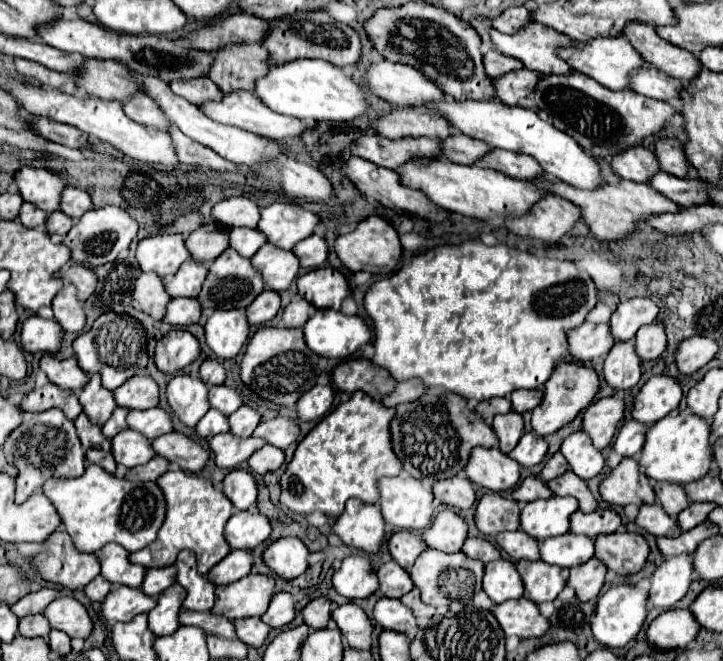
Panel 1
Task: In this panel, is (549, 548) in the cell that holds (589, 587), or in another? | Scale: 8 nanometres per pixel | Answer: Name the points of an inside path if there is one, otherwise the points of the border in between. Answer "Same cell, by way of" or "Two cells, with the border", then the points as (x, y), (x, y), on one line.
Two cells, with the border (566, 571), (570, 570), (571, 568), (577, 567), (578, 565), (582, 565), (582, 563), (586, 563), (586, 561), (589, 561), (594, 556)

